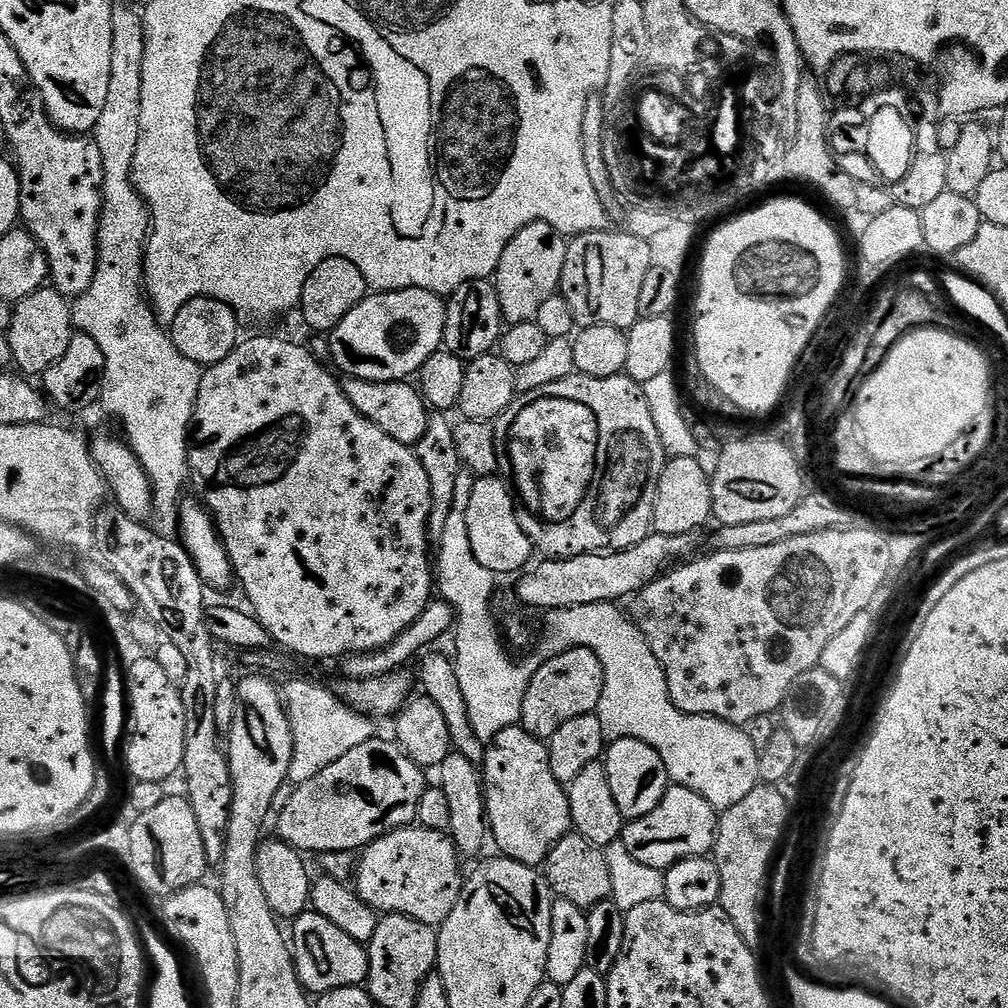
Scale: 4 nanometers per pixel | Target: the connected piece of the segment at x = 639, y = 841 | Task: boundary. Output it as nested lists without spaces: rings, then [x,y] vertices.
[[[672,784],[666,790],[662,802],[637,820],[625,823],[623,842],[626,849],[645,866],[666,870],[686,858],[709,855],[716,846],[718,810],[702,794],[686,790],[680,784]]]

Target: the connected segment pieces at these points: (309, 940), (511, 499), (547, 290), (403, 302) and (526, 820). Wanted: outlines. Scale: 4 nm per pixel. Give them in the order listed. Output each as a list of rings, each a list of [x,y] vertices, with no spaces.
[[[309,910],[296,917],[291,928],[290,947],[296,960],[296,973],[309,993],[342,990],[342,986],[361,986],[367,981],[367,947],[334,926],[330,918],[322,918],[322,914]]]
[[[499,475],[477,479],[474,490],[470,490],[470,506],[466,506],[466,526],[470,530],[470,547],[474,549],[474,558],[478,558],[486,570],[494,574],[519,573],[529,567],[528,559],[534,553],[534,545],[520,525],[516,498]]]
[[[534,222],[518,230],[518,234],[514,234],[494,273],[496,293],[502,306],[505,325],[535,321],[542,302],[559,293],[562,266],[566,266],[567,249],[566,237],[546,222]]]
[[[407,288],[393,292],[378,292],[364,300],[330,333],[330,360],[333,360],[348,378],[370,382],[407,381],[419,373],[420,368],[433,354],[441,351],[446,330],[448,305],[445,297],[421,288]]]
[[[521,726],[502,730],[487,745],[482,775],[490,836],[500,847],[499,855],[539,869],[550,850],[573,831],[568,794],[550,770],[547,743]]]

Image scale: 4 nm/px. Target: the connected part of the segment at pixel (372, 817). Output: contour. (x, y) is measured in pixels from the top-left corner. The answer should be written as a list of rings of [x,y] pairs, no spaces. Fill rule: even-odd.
[[[374,738],[370,742],[362,742],[362,746],[350,750],[343,758],[338,758],[334,766],[326,766],[318,778],[305,784],[296,785],[294,796],[285,809],[275,817],[279,839],[285,840],[292,848],[302,854],[319,854],[328,851],[361,850],[382,838],[387,832],[406,828],[417,823],[419,803],[426,787],[425,769],[406,755],[399,743],[391,739]]]

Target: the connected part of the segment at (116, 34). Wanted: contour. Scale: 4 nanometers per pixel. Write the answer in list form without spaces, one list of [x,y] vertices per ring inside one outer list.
[[[120,2],[112,5],[112,61],[110,62],[110,91],[106,93],[106,107],[102,110],[102,118],[98,118],[94,129],[94,139],[96,145],[102,150],[102,160],[104,162],[104,205],[100,211],[100,229],[98,230],[98,270],[94,274],[94,282],[90,290],[86,290],[81,296],[75,297],[72,304],[72,322],[76,332],[84,332],[98,346],[102,346],[102,354],[106,354],[106,374],[104,375],[104,388],[100,392],[98,401],[99,407],[104,407],[112,416],[117,416],[125,424],[123,435],[126,437],[126,443],[132,447],[134,454],[142,462],[148,477],[152,482],[152,510],[154,513],[154,528],[161,536],[169,538],[177,535],[180,527],[180,506],[185,499],[184,487],[188,484],[190,477],[190,429],[192,426],[192,415],[194,406],[198,402],[200,393],[200,377],[202,375],[201,365],[195,364],[178,346],[174,346],[169,329],[161,321],[156,319],[156,314],[152,310],[149,297],[146,295],[146,285],[144,283],[144,254],[148,246],[148,237],[150,235],[150,213],[148,205],[144,203],[144,197],[134,186],[132,181],[132,163],[134,162],[134,150],[138,150],[138,134],[142,130],[142,58],[146,54],[148,39],[144,33],[144,17],[138,11],[135,12],[128,4]]]

